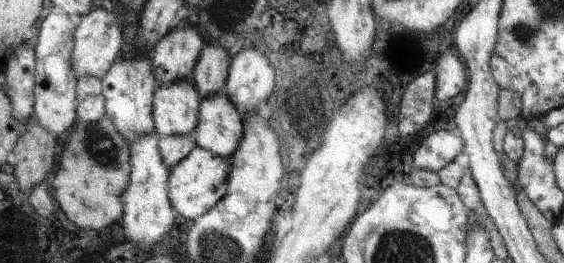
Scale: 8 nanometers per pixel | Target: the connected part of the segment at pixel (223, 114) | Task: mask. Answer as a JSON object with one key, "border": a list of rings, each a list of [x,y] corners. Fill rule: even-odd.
{"border":[[[224,92],[213,94],[202,100],[194,140],[221,157],[231,158],[243,139],[244,120]]]}

